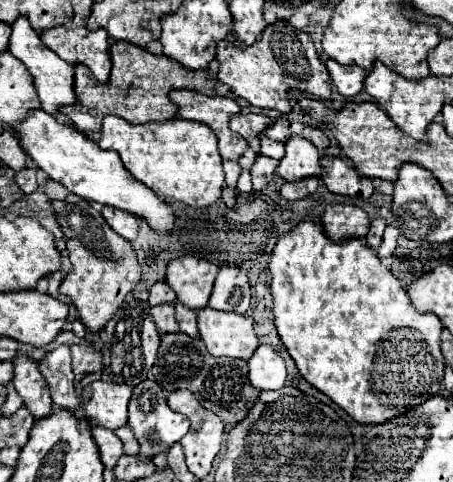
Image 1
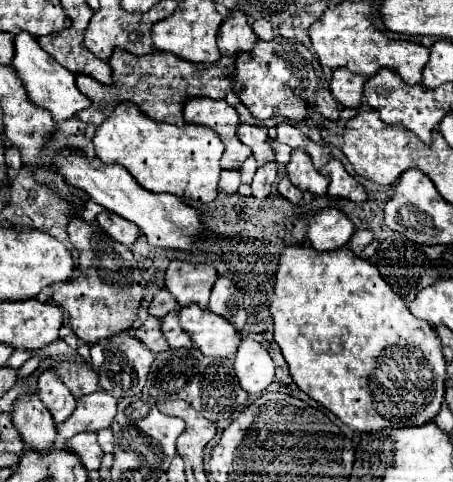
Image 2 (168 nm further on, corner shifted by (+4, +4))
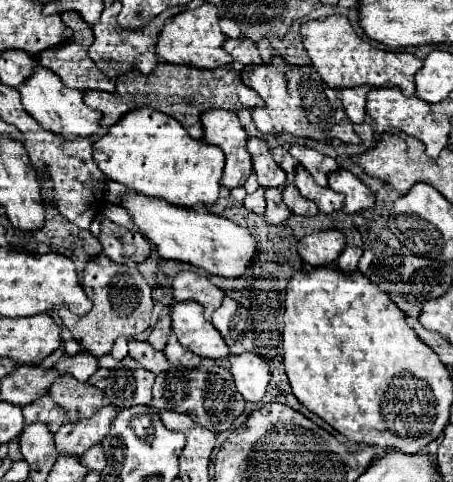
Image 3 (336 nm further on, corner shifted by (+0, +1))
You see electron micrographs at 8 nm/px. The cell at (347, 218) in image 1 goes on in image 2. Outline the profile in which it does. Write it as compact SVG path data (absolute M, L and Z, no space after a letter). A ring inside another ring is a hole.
M336 208L318 212L308 226L306 240L318 252L330 252L342 248L354 234L354 224Z

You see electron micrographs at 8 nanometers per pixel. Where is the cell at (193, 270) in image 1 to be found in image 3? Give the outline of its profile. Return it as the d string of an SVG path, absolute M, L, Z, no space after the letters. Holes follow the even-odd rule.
M180 271L172 283L176 301L198 301L204 307L204 317L210 321L214 309L220 307L222 297L226 295L222 289L210 283L208 277L198 275L194 271Z

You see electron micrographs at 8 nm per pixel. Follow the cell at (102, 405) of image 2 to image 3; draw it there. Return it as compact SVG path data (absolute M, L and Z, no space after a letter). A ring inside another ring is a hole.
M104 405L98 413L94 413L92 419L80 423L78 421L64 423L54 435L56 449L64 453L76 453L76 455L86 453L94 443L102 441L108 435L108 429L112 427L116 413L118 409L114 405Z

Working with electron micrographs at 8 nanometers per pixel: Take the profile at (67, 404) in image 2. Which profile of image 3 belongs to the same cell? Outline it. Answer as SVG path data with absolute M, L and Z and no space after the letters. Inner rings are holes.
M46 393L44 397L40 397L40 401L32 401L32 405L24 405L22 411L24 411L26 423L34 423L34 421L46 423L52 433L56 433L58 427L68 421L64 409L60 409L60 405L56 405L52 401L50 393Z

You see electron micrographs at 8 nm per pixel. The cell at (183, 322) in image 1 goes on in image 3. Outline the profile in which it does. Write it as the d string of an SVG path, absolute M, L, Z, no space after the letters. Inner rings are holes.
M170 333L170 339L166 343L166 349L164 349L164 355L166 359L176 367L176 369L192 369L192 367L198 367L200 365L200 357L194 355L190 349L184 349L184 345L180 345L180 341L176 339L174 333Z

